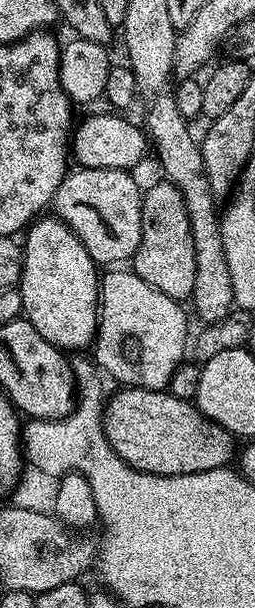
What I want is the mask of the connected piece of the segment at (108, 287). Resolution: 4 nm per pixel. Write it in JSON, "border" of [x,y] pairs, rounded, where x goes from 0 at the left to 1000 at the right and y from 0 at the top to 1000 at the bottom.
{"border":[[[427,446],[427,449],[392,457],[388,467],[396,470],[396,493],[388,497],[388,526],[380,531],[380,551],[357,569],[357,587],[373,595],[384,609],[416,622],[447,620],[463,628],[455,630],[475,637],[518,637],[529,640],[624,640],[643,641],[663,632],[671,617],[686,617],[686,610],[729,592],[725,587],[725,566],[745,566],[749,548],[741,554],[741,528],[725,523],[714,497],[671,492],[655,485],[639,485],[639,479],[608,479],[608,472],[592,472],[592,465],[576,465],[561,459],[545,459],[545,452],[518,446],[494,446],[494,449],[443,449],[459,446]]]}

